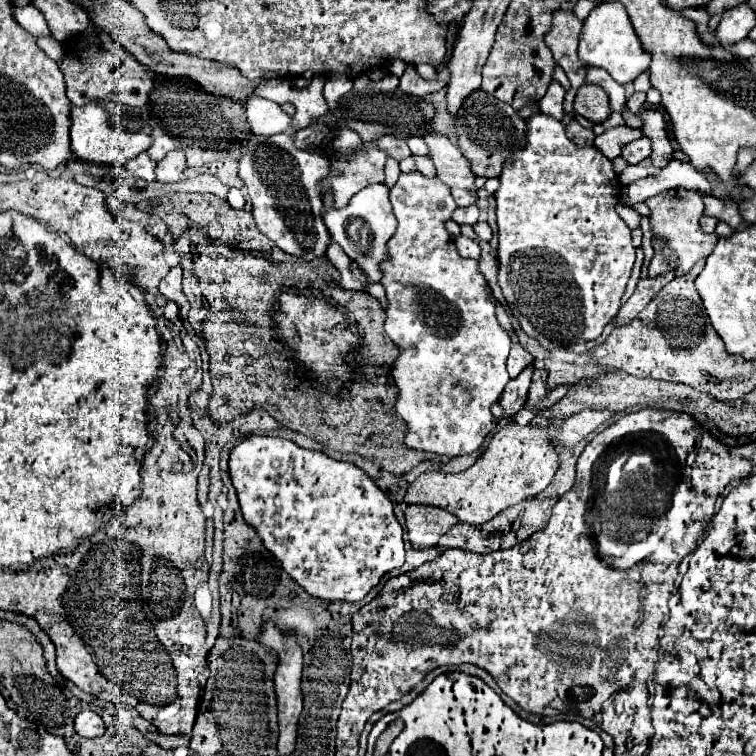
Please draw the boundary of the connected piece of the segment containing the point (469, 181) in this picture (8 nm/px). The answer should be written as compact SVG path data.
M427 133L425 143L431 149L431 159L437 169L437 177L449 185L451 195L459 207L473 205L477 201L475 173L465 155L443 135Z

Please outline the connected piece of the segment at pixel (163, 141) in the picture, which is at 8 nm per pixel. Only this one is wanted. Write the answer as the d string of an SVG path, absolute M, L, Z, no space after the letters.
M153 129L153 145L151 149L147 151L147 155L153 159L153 161L161 161L169 151L177 149L177 139L175 137L169 137L163 129Z

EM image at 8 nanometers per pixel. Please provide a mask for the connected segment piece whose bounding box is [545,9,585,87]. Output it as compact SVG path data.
M573 9L557 11L555 19L553 19L553 27L545 37L545 43L551 49L555 63L571 77L573 87L585 83L579 79L579 73L571 73L573 65L579 59L577 45L579 45L581 29L583 29L583 21L573 13Z

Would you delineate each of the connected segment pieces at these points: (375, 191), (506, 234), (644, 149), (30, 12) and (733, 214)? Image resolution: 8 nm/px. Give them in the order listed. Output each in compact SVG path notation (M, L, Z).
M369 185L361 189L347 207L335 209L333 199L323 199L325 205L325 225L331 233L331 239L349 255L349 259L365 273L369 283L381 281L381 263L387 259L387 241L395 233L397 221L389 203L387 185Z
M533 115L529 119L529 133L527 133L527 145L521 151L515 151L511 159L503 167L503 175L499 177L501 187L495 193L497 199L497 225L499 225L499 285L503 289L507 307L511 309L513 317L521 323L523 331L537 339L545 349L565 349L571 343L585 343L591 339L597 339L603 331L603 327L617 315L619 311L619 299L625 291L625 285L631 275L631 267L635 263L635 247L631 245L631 231L623 223L623 219L617 215L615 205L619 203L621 193L621 181L615 173L613 177L613 165L611 161L597 149L597 147L577 147L565 133L561 121L545 115Z
M641 137L641 139L633 141L633 143L629 143L629 145L623 149L623 153L621 153L621 157L623 157L627 163L631 163L631 165L641 163L641 161L647 159L649 155L651 155L651 139L647 139L647 137Z
M15 7L13 15L15 15L15 21L19 21L19 25L23 25L33 37L51 33L45 23L45 17L39 15L39 11L35 7L31 7L31 9L29 7Z
M703 195L705 201L705 215L717 217L719 221L729 223L733 229L741 225L741 215L739 215L739 203L733 199L717 199L713 195Z

